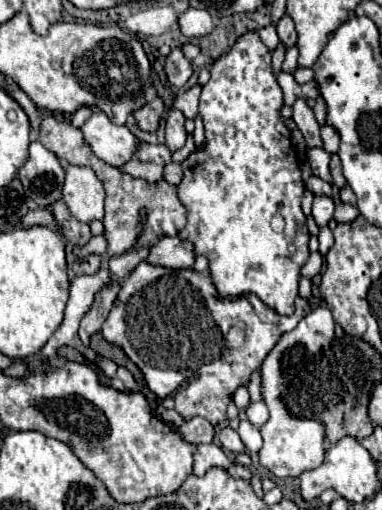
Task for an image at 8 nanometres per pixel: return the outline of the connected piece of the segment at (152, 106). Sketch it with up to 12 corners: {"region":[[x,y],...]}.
{"region":[[159,97],[133,111],[141,131],[157,131],[163,101]]}

